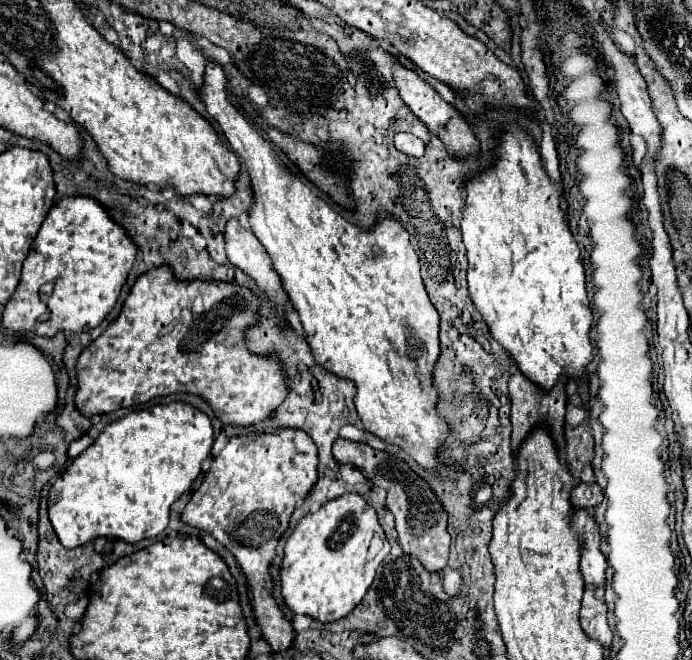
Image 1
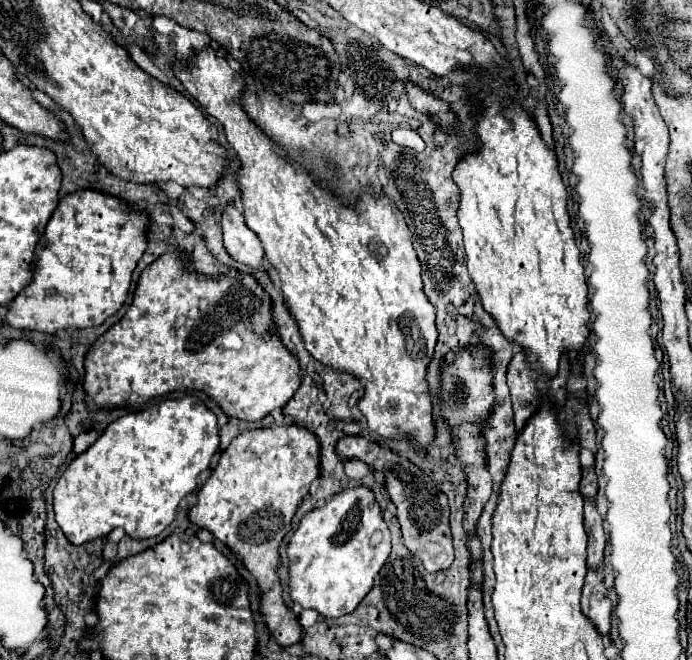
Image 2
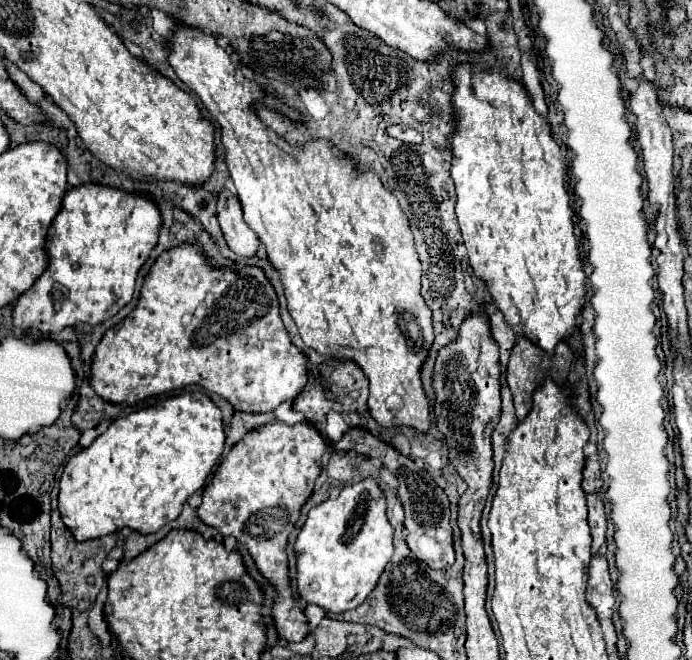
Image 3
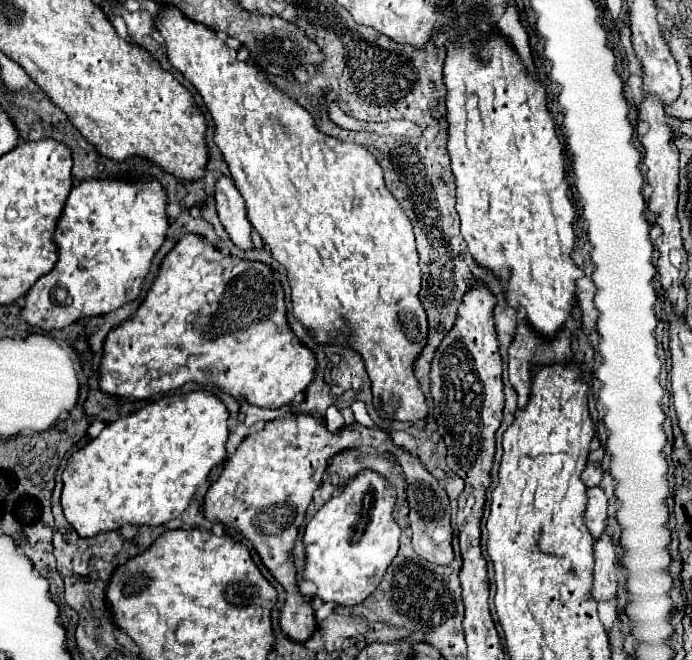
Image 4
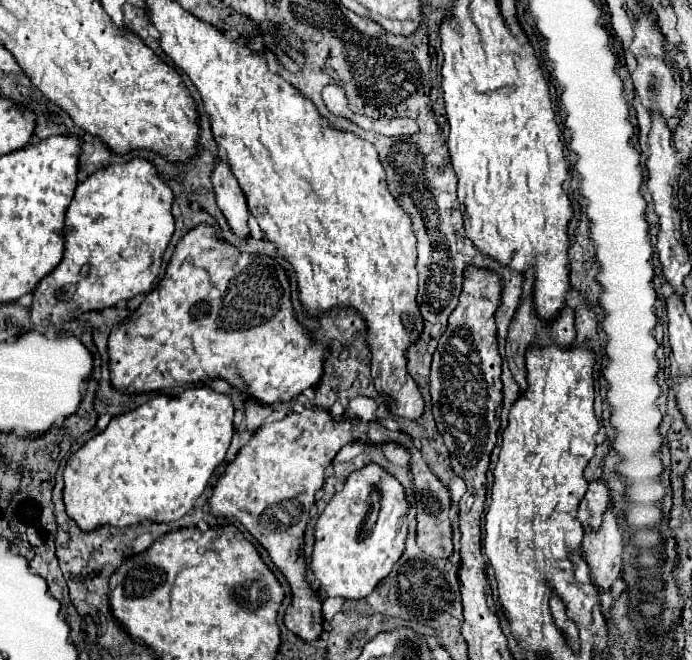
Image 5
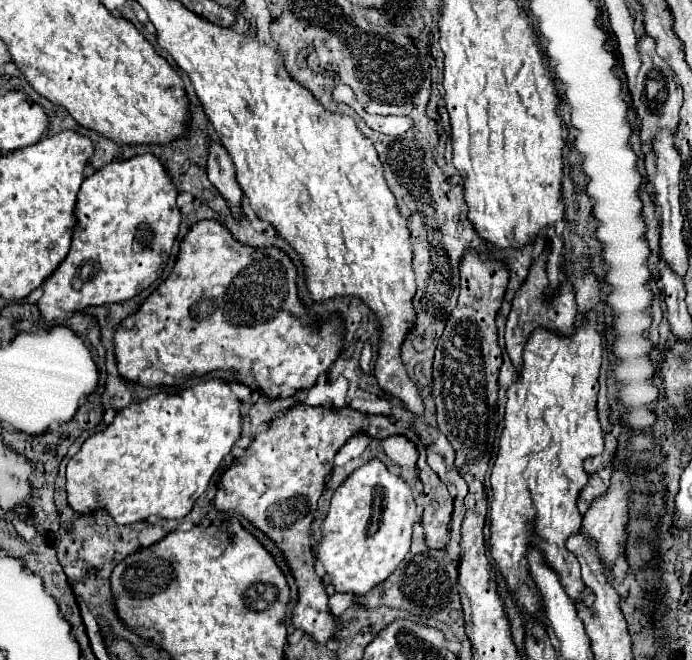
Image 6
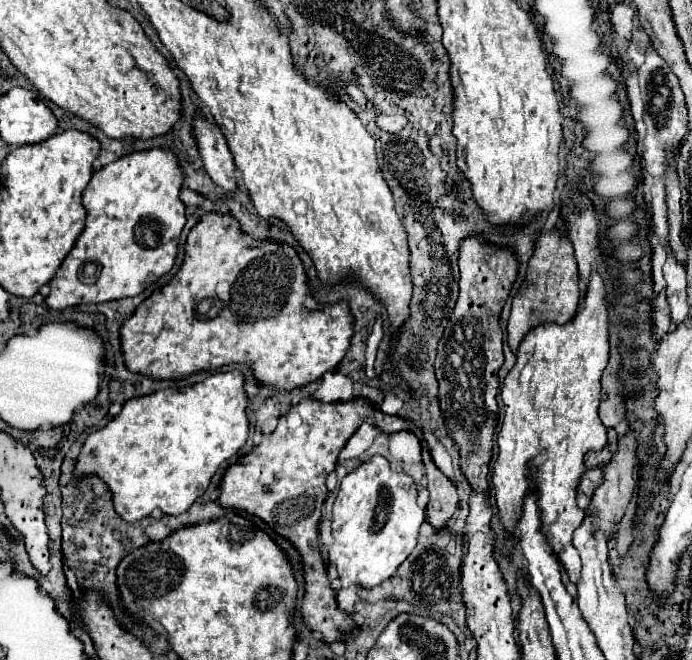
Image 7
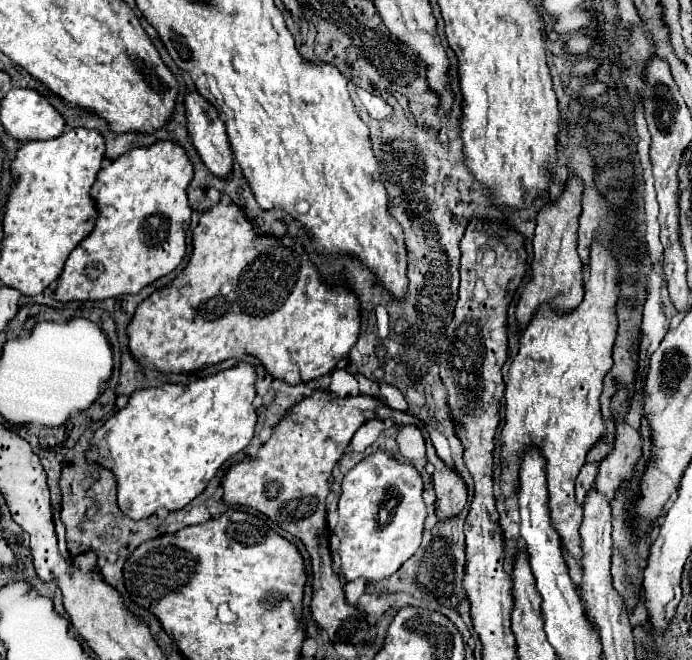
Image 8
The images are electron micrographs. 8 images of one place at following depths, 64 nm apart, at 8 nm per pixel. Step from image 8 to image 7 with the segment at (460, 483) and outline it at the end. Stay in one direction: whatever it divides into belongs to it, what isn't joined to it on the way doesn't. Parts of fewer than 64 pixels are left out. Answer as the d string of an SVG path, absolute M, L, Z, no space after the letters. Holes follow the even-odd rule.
M432 458L424 460L424 466L426 466L426 478L428 478L428 490L430 490L428 522L434 528L442 528L446 520L456 512L456 506L460 504L460 496L458 496L454 480L450 480L432 462Z

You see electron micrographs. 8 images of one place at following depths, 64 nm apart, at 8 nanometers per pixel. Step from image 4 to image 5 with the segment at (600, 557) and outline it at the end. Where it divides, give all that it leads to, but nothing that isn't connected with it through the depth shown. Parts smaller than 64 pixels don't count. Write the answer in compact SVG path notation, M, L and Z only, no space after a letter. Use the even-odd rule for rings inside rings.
M612 504L602 514L602 524L598 530L584 526L582 548L592 568L592 576L596 576L596 584L600 584L600 588L604 590L610 590L612 580L618 576L622 568L622 552L624 552L622 532Z

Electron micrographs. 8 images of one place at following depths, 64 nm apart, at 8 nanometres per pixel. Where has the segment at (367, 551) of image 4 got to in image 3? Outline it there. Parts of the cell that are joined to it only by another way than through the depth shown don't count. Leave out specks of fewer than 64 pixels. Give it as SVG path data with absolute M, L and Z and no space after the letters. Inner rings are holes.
M368 476L346 486L338 498L328 498L312 508L294 548L298 552L300 598L336 614L362 604L394 554L394 528L386 518L386 496L380 484Z

